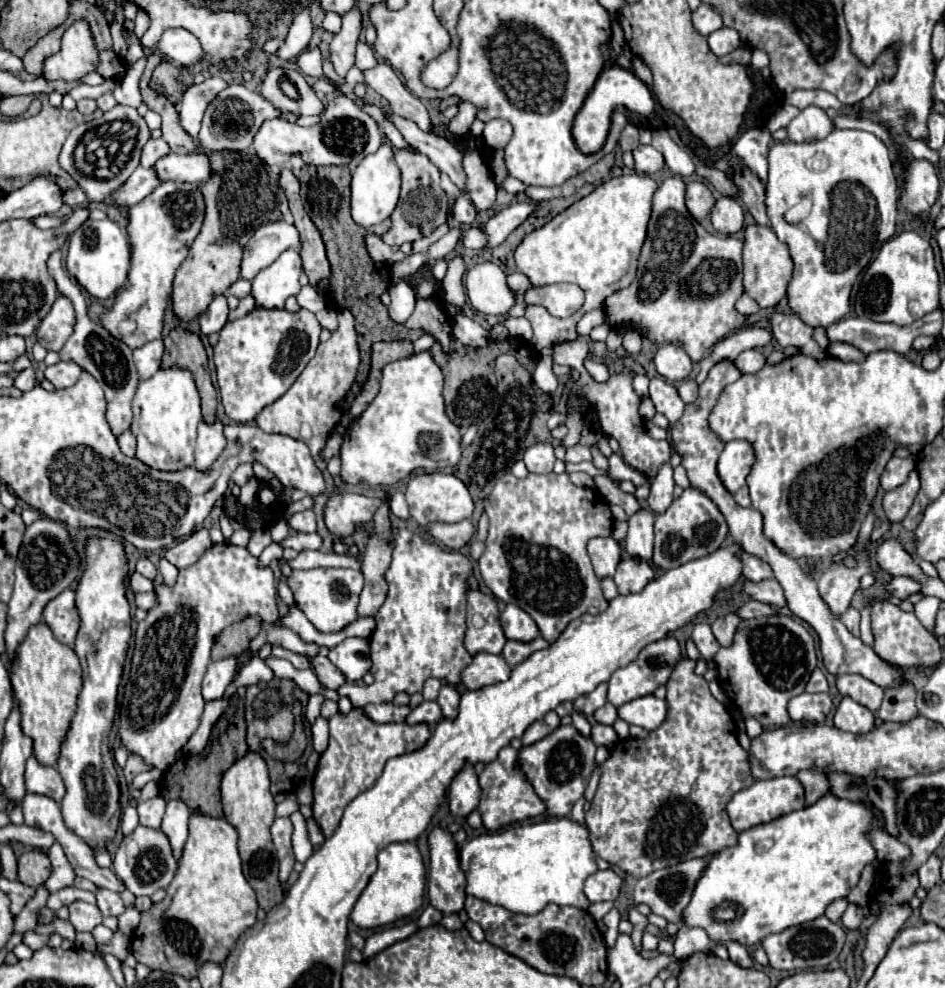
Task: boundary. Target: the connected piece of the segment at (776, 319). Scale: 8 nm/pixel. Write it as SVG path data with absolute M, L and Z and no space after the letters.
M772 312L768 316L772 336L780 346L796 346L802 354L816 358L822 362L826 358L826 352L818 346L818 342L812 336L812 328L808 328L796 314L782 314Z

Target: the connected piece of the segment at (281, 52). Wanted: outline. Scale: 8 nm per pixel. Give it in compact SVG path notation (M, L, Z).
M302 6L302 10L294 16L288 36L284 38L284 44L274 52L274 56L278 56L280 60L296 58L310 44L312 30L314 28L312 28L312 20L310 20L310 8Z

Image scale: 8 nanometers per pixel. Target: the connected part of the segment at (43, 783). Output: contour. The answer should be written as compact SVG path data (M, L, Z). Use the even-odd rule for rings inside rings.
M30 756L26 760L26 790L34 792L34 794L44 794L56 802L62 802L66 788L62 782L62 776L58 774L56 768L48 768L38 764L38 760L34 756Z

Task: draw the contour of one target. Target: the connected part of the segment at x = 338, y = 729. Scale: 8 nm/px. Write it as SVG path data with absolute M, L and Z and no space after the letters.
M354 708L350 714L336 714L330 718L330 744L322 752L318 770L314 776L314 820L318 822L324 836L332 836L336 832L344 808L360 794L372 788L372 784L380 778L384 764L394 758L422 748L430 738L428 724L408 726L400 724L376 724L364 716L362 710Z

